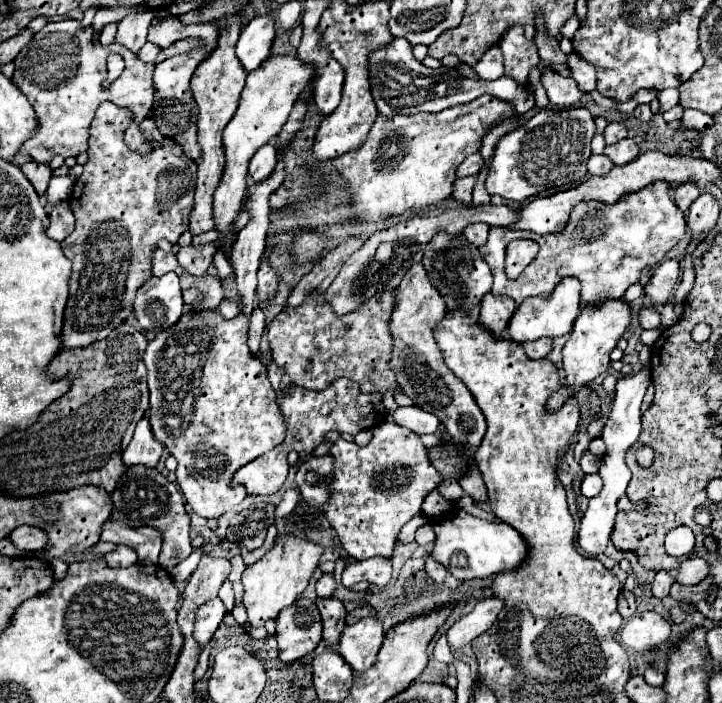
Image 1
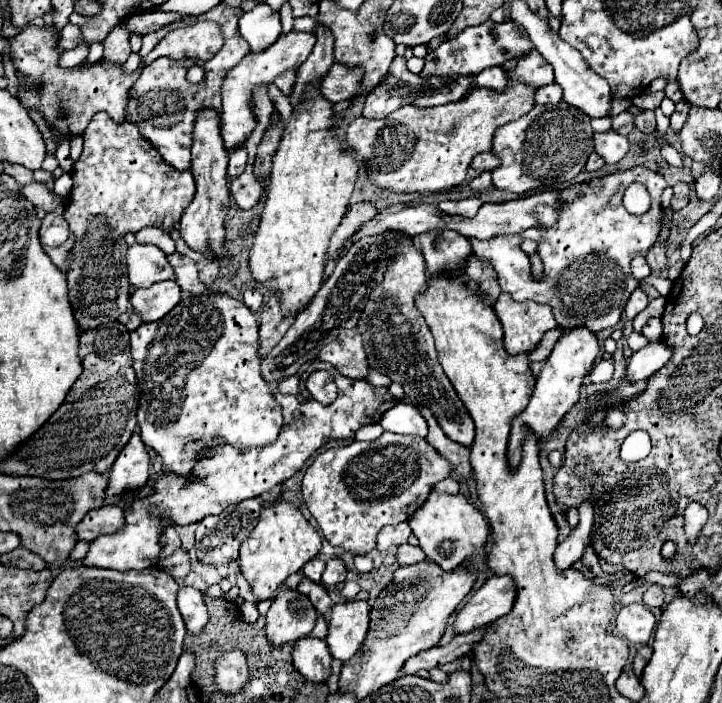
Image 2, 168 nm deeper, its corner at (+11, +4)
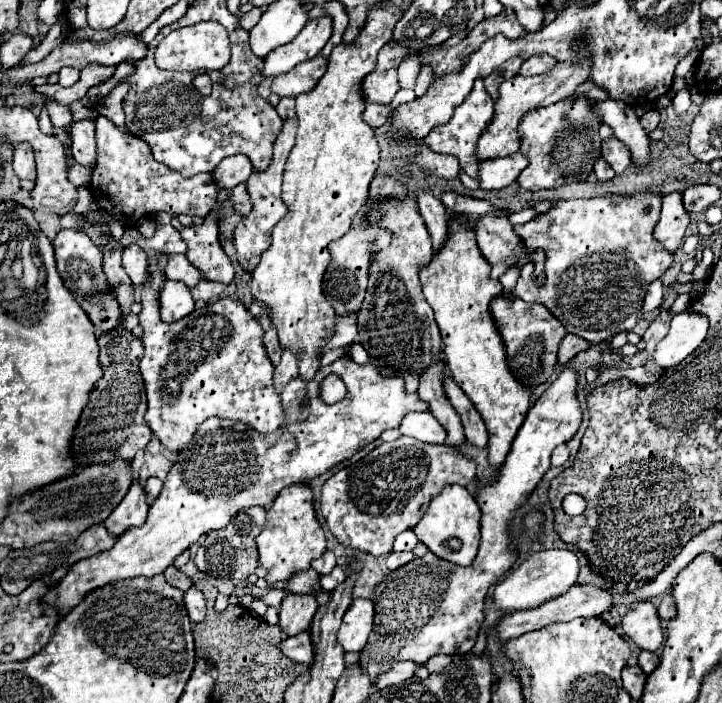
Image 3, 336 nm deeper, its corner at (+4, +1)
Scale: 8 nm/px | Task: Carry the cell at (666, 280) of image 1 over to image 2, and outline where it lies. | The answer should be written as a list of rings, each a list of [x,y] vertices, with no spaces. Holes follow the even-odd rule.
[[[659,241],[649,249],[649,253],[647,253],[647,263],[649,263],[651,269],[665,265],[665,261],[667,261],[665,251],[667,251],[667,245],[665,245],[665,243],[659,243]]]

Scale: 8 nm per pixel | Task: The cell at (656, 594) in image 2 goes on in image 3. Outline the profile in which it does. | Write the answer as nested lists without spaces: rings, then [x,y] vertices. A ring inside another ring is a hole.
[[[672,592],[664,594],[664,598],[662,598],[660,606],[658,606],[658,614],[660,614],[660,618],[664,618],[664,620],[670,620],[672,616],[676,616],[676,602],[674,602]]]

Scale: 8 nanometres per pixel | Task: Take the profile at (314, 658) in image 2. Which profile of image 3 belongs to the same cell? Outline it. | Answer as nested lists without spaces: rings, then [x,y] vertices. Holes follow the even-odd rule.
[[[302,632],[298,636],[292,636],[292,638],[286,638],[284,644],[280,644],[280,650],[292,658],[294,662],[298,664],[306,664],[306,666],[312,666],[314,660],[316,660],[316,650],[312,646],[312,636],[310,632]]]

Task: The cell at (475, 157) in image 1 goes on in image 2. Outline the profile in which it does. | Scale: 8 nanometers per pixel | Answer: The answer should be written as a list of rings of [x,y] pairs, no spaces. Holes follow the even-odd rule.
[[[481,153],[481,155],[477,155],[473,159],[471,167],[477,169],[477,171],[493,171],[497,167],[497,163],[499,163],[497,155],[493,155],[493,153]]]

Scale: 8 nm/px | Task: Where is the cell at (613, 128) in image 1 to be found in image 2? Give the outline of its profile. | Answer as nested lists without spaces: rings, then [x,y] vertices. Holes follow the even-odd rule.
[[[625,111],[625,113],[619,113],[613,117],[613,131],[627,135],[633,131],[633,127],[635,127],[635,115],[633,113]]]

